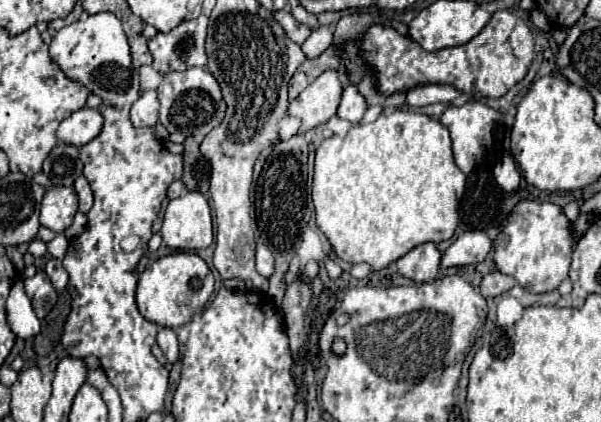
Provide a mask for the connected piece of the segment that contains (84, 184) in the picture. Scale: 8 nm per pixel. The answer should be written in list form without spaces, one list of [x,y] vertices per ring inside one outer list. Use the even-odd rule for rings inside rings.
[[[78,176],[78,178],[74,180],[74,188],[76,188],[78,200],[80,200],[80,212],[88,214],[88,210],[92,208],[92,200],[94,200],[88,180],[84,180],[84,176]]]

